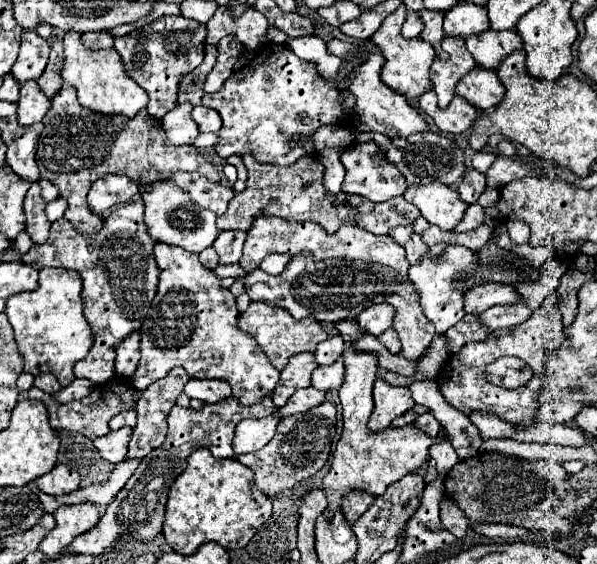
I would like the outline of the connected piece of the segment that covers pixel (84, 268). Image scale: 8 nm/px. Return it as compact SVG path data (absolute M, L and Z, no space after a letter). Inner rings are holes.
M135 199L113 209L105 219L103 229L95 235L77 233L71 223L61 217L51 225L47 243L33 245L21 257L25 265L35 269L75 269L83 279L81 297L85 303L85 319L95 333L95 343L87 357L75 363L75 377L85 377L99 385L115 379L115 349L123 339L141 329L157 291L159 269L153 259L153 245L155 239L149 237L147 225L143 221L143 201Z

